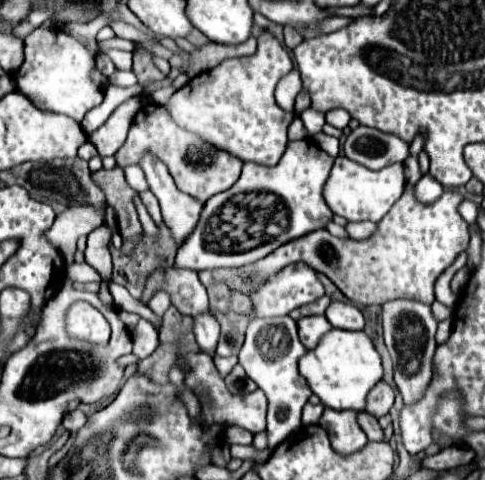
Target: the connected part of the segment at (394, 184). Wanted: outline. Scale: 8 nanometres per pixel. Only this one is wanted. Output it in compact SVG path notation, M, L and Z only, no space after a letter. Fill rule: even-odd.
M338 156L324 184L322 196L328 208L338 216L348 218L348 222L362 222L362 220L380 222L386 216L386 212L394 206L394 202L402 196L404 186L406 178L402 164L390 164L378 172L372 172L346 156Z

